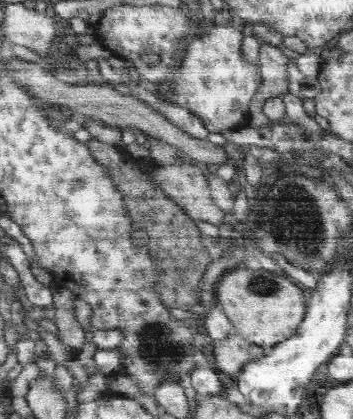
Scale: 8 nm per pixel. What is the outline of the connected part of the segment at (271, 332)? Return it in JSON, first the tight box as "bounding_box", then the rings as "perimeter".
{"bounding_box":[217,269,307,350],"perimeter":[[[237,269],[227,277],[221,277],[217,283],[217,301],[235,327],[234,333],[248,342],[270,350],[272,346],[280,344],[296,332],[307,313],[307,295],[302,287],[295,287],[289,283],[290,278],[273,277],[279,289],[271,295],[259,295],[249,289],[241,287],[241,277],[251,277],[251,271]]]}

